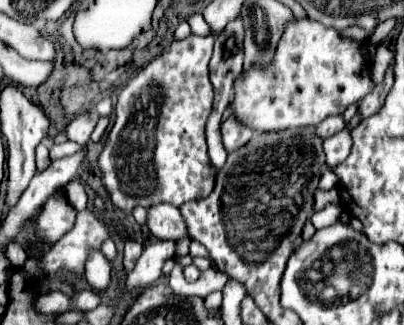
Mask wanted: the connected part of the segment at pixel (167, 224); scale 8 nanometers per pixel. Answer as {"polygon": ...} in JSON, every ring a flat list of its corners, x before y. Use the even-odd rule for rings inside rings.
{"polygon":[[160,204,158,208,148,208,148,230,164,240,190,238,184,218,178,208,170,204]]}

